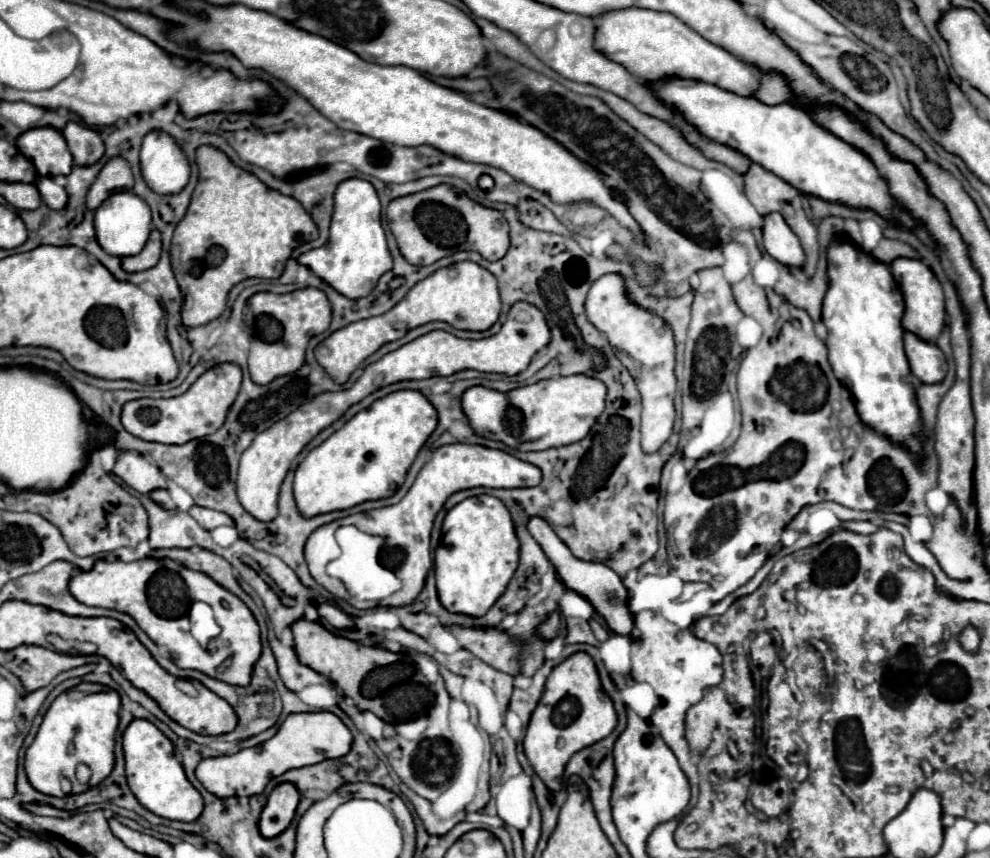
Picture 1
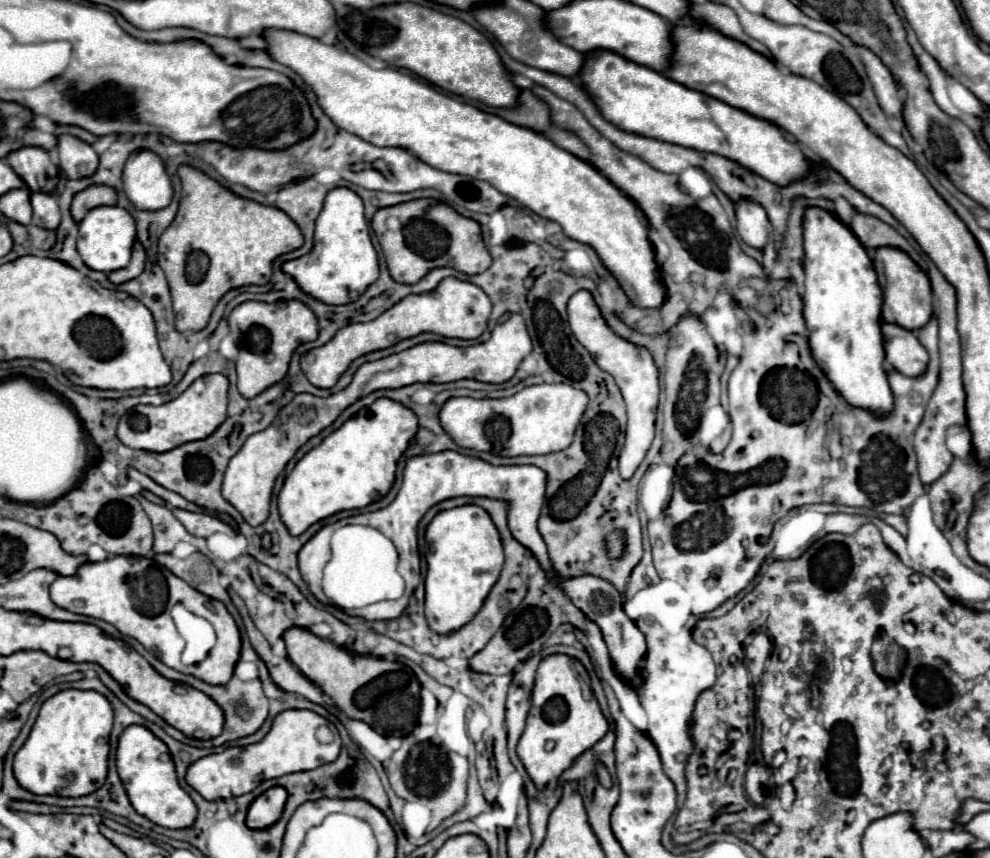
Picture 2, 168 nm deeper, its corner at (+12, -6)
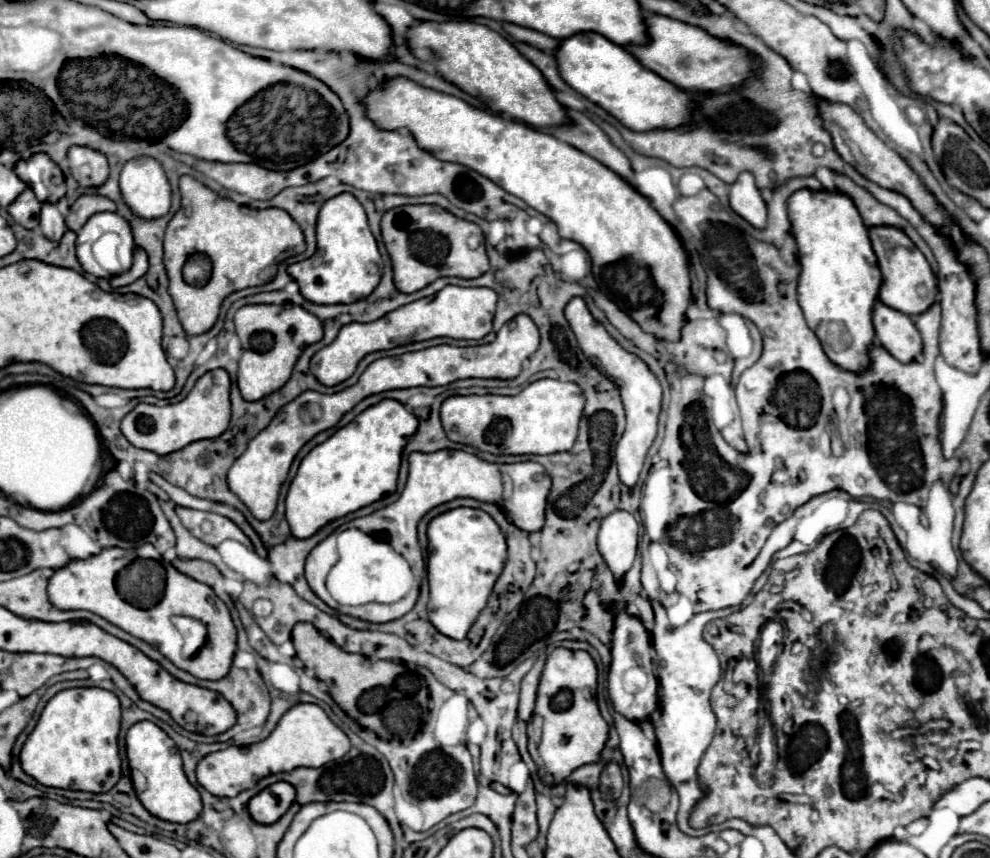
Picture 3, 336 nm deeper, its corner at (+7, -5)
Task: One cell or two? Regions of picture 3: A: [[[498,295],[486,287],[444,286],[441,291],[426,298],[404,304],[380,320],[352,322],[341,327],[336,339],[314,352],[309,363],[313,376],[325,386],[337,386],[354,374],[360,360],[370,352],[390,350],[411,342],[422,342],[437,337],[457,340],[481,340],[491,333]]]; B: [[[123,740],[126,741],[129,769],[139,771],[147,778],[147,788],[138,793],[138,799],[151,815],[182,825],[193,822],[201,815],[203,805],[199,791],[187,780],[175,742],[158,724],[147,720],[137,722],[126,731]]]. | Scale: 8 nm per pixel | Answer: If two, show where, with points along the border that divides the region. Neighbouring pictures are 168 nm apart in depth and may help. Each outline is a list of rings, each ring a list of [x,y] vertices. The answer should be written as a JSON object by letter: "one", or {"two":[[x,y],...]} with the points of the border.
{"A":"one","B":"one"}

